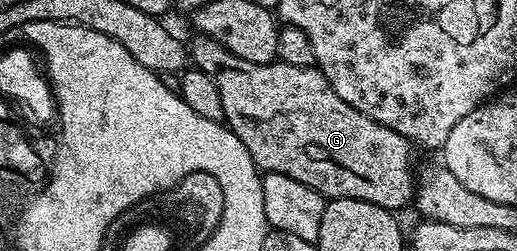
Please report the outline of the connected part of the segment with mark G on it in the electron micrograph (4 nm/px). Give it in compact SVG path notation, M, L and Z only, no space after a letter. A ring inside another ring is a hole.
M198 35L195 38L195 41L188 45L189 60L192 62L193 68L204 71L204 75L208 75L208 79L212 79L212 83L216 83L216 87L220 87L220 103L224 103L225 124L230 126L230 130L234 132L236 139L240 139L240 143L244 143L244 147L248 147L248 155L252 155L254 164L262 173L288 175L292 179L296 179L296 183L304 183L308 187L312 187L327 199L336 197L364 199L368 203L376 203L376 207L384 207L391 211L399 211L398 209L404 208L409 201L411 204L416 193L416 173L415 170L410 170L411 141L404 135L376 123L368 115L356 111L356 107L348 107L348 103L344 103L344 99L340 99L340 95L336 95L336 91L332 91L328 79L318 68L296 67L277 59L268 62L266 65L248 63L248 59L240 59L240 55L232 55L232 51L228 51L228 47L216 43L214 37Z

